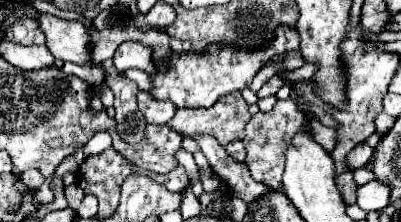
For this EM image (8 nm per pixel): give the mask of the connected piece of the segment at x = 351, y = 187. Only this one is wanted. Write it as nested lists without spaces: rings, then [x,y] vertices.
[[[347,170],[347,172],[339,174],[339,176],[335,176],[335,184],[337,184],[339,192],[341,192],[343,202],[345,202],[347,206],[349,206],[349,204],[355,204],[355,190],[357,190],[357,184],[353,182],[353,172]]]

